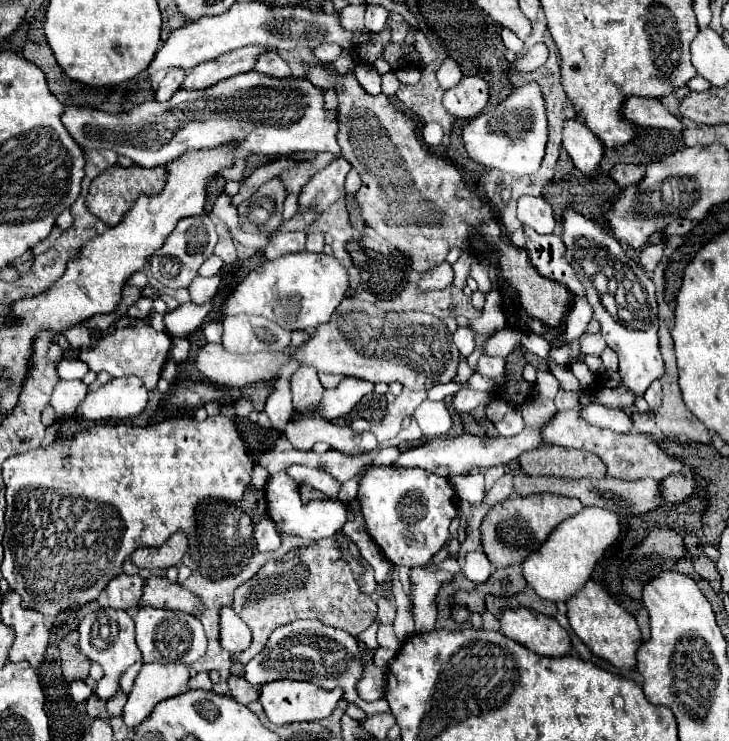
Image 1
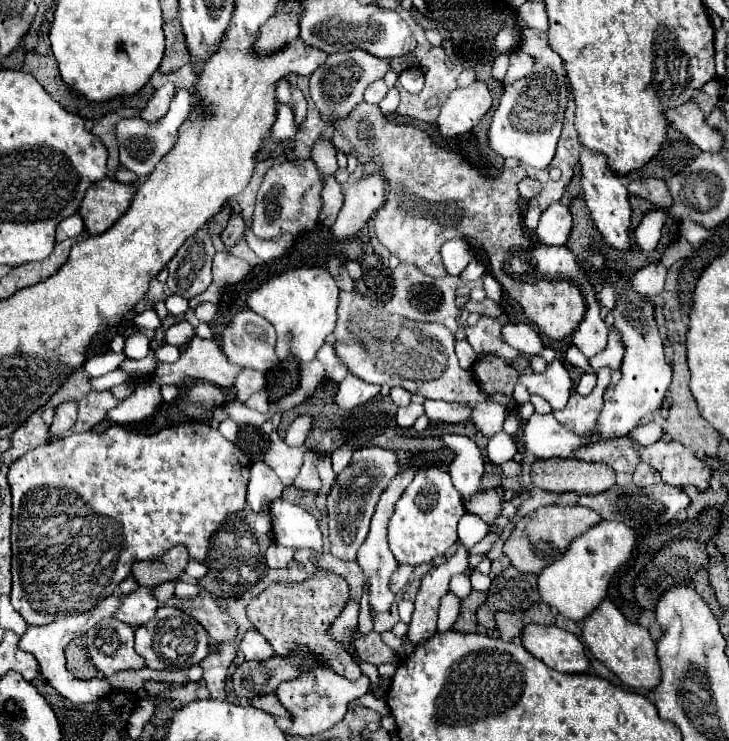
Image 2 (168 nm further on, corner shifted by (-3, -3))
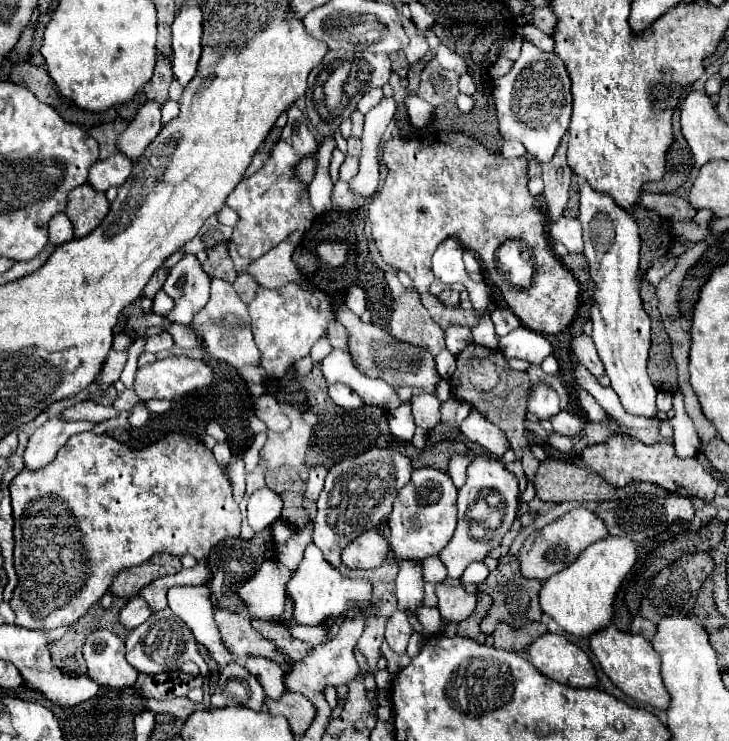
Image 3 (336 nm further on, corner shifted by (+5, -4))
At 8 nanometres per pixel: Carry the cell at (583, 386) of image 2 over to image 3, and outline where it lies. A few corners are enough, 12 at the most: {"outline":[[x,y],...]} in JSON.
{"outline":[[584,389],[576,391],[588,419],[602,421],[606,411]]}

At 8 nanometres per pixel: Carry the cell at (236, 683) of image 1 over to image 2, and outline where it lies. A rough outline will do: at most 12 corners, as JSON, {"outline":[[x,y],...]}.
{"outline":[[276,694],[258,696],[252,706],[280,718],[292,718]]}

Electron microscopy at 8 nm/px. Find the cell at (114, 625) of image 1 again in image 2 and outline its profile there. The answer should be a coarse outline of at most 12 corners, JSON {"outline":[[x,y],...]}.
{"outline":[[104,618],[86,632],[104,676],[144,668],[134,630]]}

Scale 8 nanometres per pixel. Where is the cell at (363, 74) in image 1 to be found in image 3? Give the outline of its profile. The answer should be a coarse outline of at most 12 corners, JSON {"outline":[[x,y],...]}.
{"outline":[[382,89],[368,91],[358,101],[358,111],[368,113],[382,99]]}

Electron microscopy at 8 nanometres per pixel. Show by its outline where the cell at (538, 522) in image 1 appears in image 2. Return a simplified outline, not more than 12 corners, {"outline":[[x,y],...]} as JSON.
{"outline":[[546,506],[516,524],[504,554],[538,574],[602,522],[586,506]]}

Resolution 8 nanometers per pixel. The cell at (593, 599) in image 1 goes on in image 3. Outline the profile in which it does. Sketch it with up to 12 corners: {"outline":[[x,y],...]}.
{"outline":[[612,623],[590,635],[610,681],[638,703],[668,707],[660,657]]}

